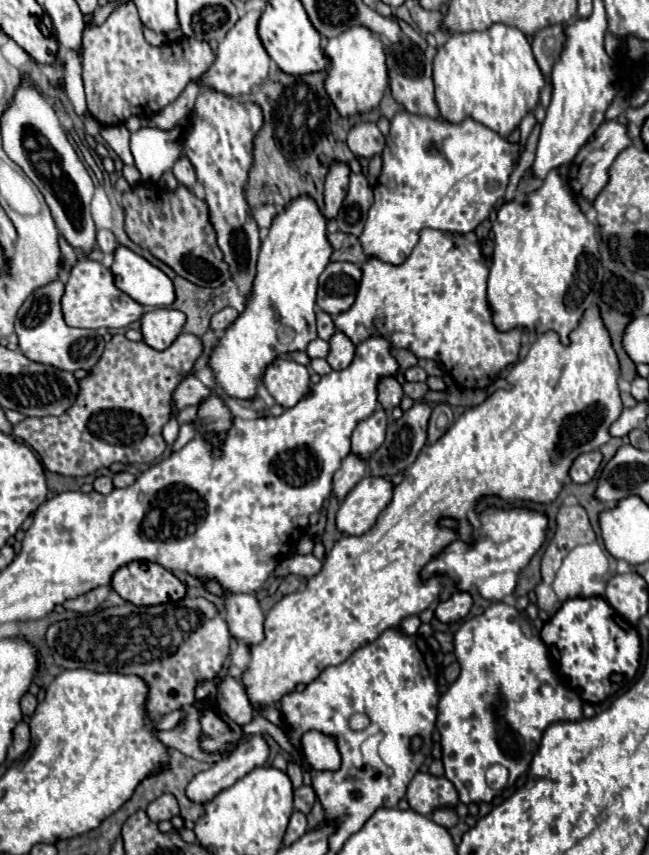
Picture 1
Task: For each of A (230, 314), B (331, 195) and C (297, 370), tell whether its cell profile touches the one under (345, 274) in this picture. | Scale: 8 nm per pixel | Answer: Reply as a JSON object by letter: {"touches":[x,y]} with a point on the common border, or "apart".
{"A":"apart","B":"apart","C":"apart"}

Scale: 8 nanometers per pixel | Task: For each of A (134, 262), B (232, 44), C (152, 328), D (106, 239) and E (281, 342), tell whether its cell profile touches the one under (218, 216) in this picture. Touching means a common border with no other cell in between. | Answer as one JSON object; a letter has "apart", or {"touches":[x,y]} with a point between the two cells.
{"A":"apart","B":{"touches":[223,92]},"C":"apart","D":"apart","E":{"touches":[256,269]}}

